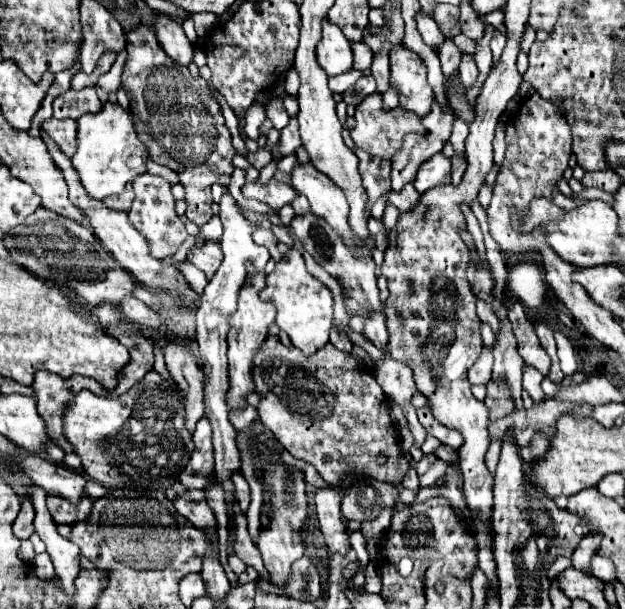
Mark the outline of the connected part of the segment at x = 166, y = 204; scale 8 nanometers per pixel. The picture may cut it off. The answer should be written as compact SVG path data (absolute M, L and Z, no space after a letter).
M145 172L145 174L137 176L137 180L133 180L133 188L135 188L135 200L129 210L129 222L149 242L151 256L155 256L155 258L173 256L177 252L177 248L185 242L187 230L175 212L175 198L171 194L171 182L163 176L155 176L155 174Z

